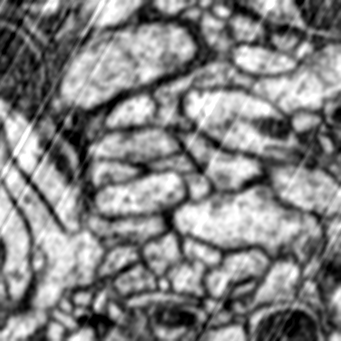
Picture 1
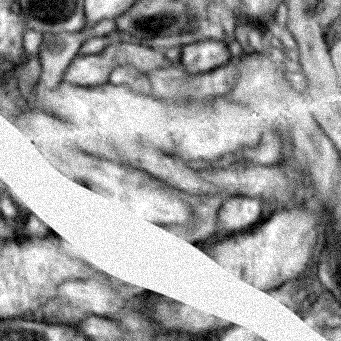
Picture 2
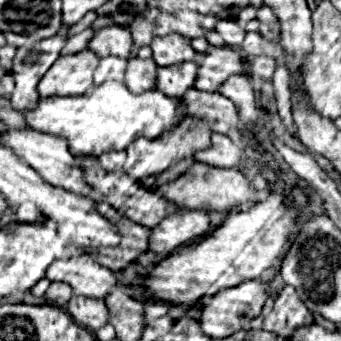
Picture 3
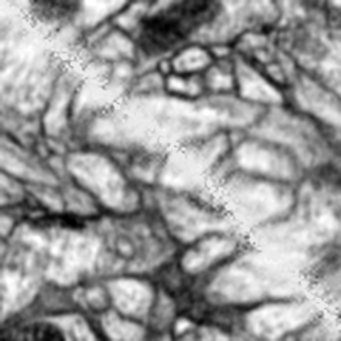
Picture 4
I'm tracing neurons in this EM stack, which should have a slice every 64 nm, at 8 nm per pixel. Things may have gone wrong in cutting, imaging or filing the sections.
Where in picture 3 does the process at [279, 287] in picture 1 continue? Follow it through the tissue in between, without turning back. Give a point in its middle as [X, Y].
[33, 60]

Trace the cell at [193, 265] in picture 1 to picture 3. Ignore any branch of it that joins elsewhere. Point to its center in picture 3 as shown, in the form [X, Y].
[106, 42]

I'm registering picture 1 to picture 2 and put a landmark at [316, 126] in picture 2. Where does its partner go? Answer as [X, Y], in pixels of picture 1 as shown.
[45, 194]

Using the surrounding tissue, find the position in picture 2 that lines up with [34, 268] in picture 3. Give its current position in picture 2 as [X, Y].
[51, 284]

